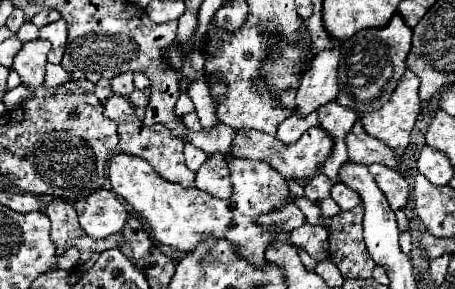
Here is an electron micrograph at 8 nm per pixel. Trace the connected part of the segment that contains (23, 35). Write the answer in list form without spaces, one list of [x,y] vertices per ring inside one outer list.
[[[24,24],[18,32],[16,32],[16,36],[18,36],[18,40],[20,42],[32,42],[32,40],[36,40],[38,38],[38,26],[34,26],[34,24]]]

